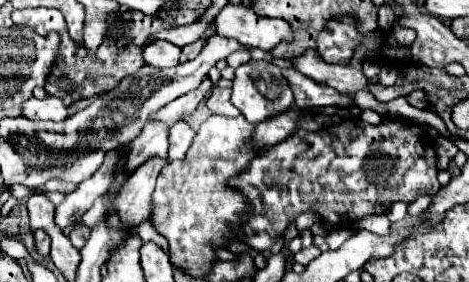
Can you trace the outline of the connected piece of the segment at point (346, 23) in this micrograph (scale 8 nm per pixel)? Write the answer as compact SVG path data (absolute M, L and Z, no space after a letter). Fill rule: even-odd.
M343 16L325 24L317 38L317 48L325 62L347 66L351 62L353 50L361 44L361 38L363 36L357 32L355 20Z

